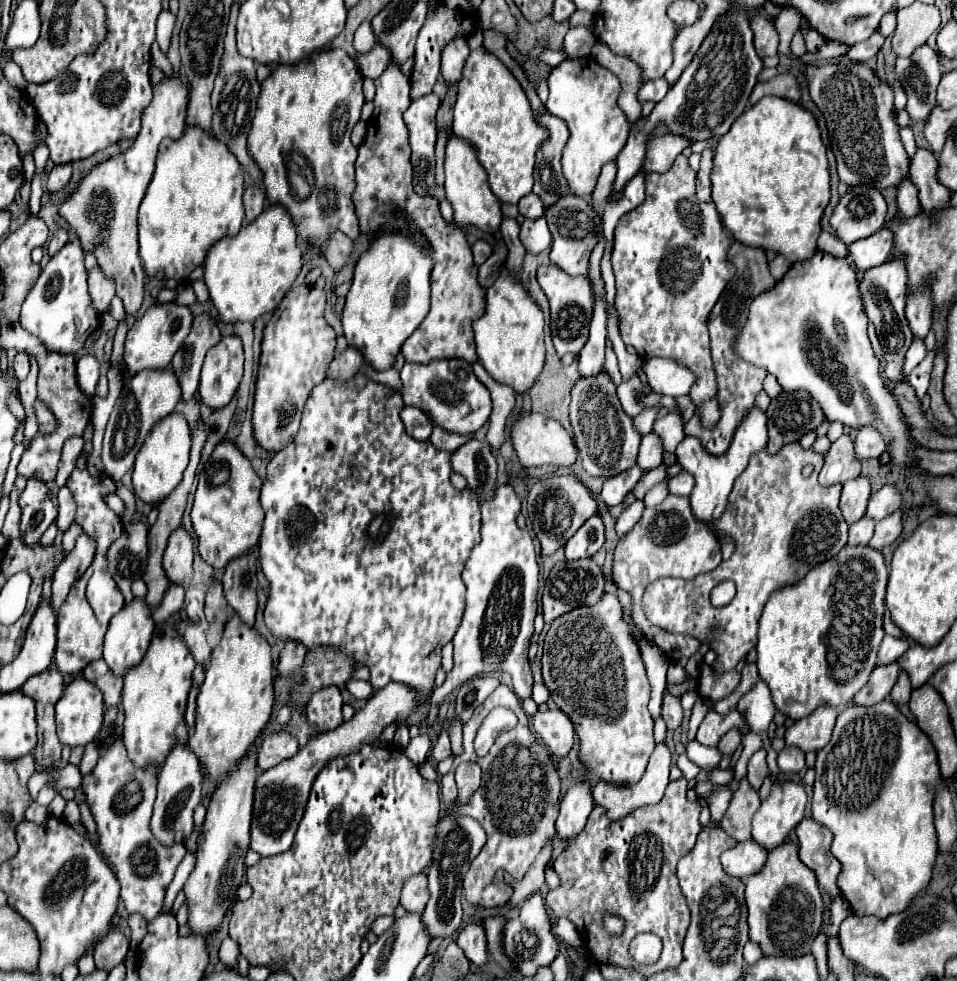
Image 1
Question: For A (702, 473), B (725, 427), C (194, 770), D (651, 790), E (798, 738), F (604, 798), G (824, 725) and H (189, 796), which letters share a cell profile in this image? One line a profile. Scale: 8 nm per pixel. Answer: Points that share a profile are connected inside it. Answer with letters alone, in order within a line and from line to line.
A
B
C H
D F
E G

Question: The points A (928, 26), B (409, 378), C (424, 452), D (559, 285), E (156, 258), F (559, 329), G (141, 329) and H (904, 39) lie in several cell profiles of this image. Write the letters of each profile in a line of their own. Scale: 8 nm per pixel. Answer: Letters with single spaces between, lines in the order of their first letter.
A H
B
C
D F
E
G

